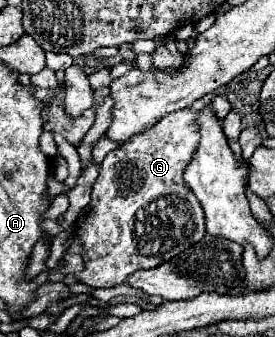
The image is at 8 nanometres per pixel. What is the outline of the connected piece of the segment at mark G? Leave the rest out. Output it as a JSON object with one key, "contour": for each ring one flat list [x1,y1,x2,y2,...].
{"contour":[[176,110,164,116,150,130,144,130,140,136,126,140,126,144,108,152,100,164,100,174,92,186,92,202,78,214,74,224,74,236,82,244,84,270,74,274,74,278,92,288,114,288,126,282,130,274,140,268,156,268,194,246,204,238,204,210,198,204,196,196,186,186,182,172,192,160,192,154,198,144,198,130,194,126,198,112]]}

